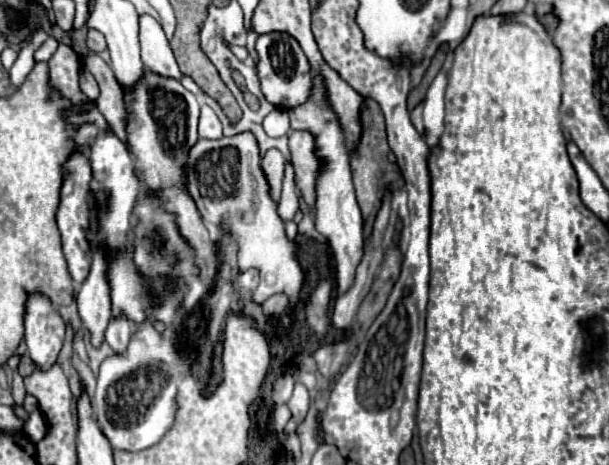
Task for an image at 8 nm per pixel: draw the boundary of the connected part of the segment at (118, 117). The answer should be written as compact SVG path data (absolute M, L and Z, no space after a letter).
M85 59L87 69L95 75L101 95L95 101L97 109L107 119L113 133L125 143L125 101L123 101L123 89L117 83L111 67L103 59Z

